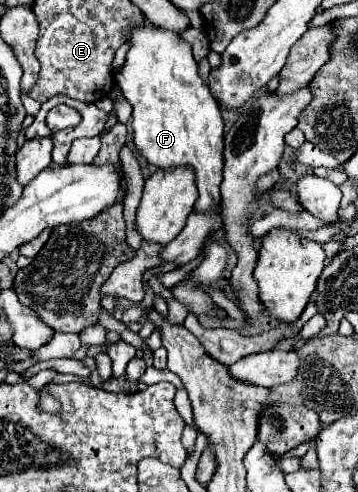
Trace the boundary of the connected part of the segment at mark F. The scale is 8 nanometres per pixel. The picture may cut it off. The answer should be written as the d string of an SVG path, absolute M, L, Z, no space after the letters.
M150 21L130 27L126 41L130 49L122 71L116 75L116 83L132 105L132 131L138 151L148 163L160 169L178 165L194 167L196 187L200 191L194 209L202 213L216 209L224 165L224 121L218 101L198 75L198 63L192 57L190 43L178 33L160 29Z

